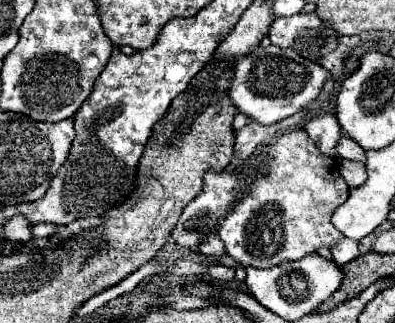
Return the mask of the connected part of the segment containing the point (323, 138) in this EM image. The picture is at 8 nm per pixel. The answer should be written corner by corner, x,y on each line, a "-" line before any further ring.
319,114
305,124
305,132
317,142
321,152
329,156
337,156
335,144
341,138
341,128
335,114

